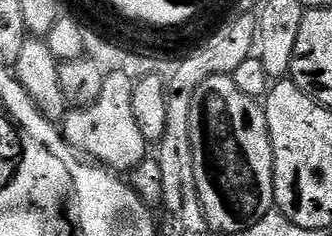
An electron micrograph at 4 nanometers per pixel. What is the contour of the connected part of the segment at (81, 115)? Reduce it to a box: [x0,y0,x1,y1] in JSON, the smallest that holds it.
[61,75,149,171]

